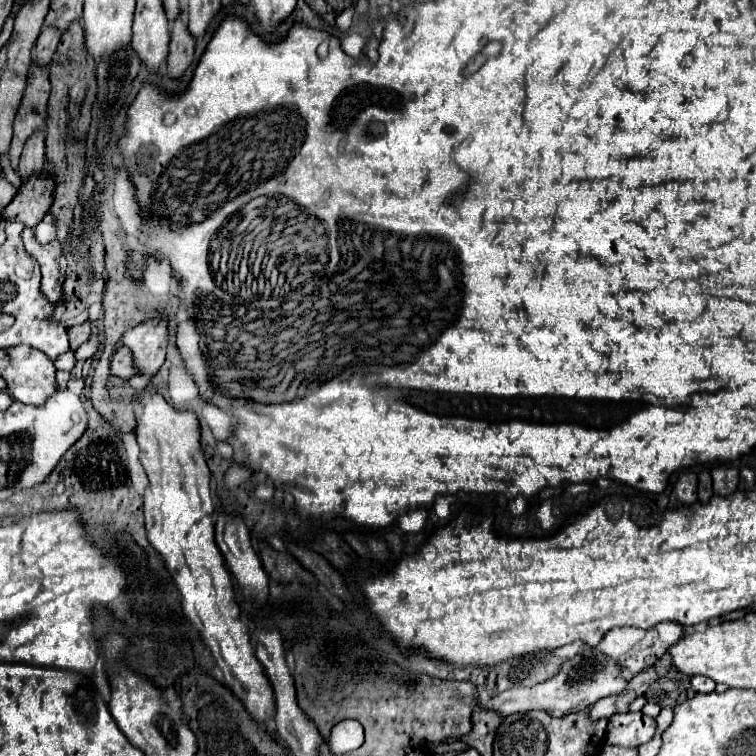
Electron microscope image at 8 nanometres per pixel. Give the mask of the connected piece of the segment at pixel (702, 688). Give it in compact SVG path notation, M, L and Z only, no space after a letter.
M693 676L691 678L691 686L693 686L695 692L705 692L705 694L715 690L715 682L709 680L709 678L705 678L705 676Z

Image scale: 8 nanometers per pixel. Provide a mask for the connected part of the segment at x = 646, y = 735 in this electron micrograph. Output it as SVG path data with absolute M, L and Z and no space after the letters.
M627 712L627 714L613 714L607 724L607 744L617 746L641 746L649 742L657 732L655 718L649 718L641 712Z

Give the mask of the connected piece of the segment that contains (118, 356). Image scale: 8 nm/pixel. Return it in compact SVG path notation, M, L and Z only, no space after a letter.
M119 346L113 354L113 360L111 360L111 372L113 376L119 376L123 380L135 376L135 368L133 368L133 360L129 356L129 350L125 346Z

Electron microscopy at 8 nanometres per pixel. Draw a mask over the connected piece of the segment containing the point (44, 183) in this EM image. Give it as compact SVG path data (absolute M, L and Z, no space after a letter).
M29 178L23 182L23 188L15 196L15 200L1 214L3 222L21 222L27 228L35 228L43 216L47 214L53 198L51 198L53 182L49 178Z

